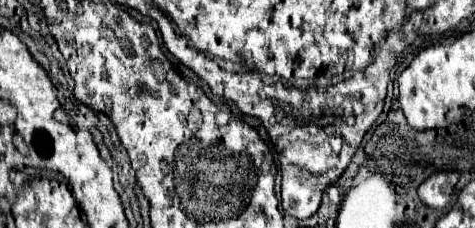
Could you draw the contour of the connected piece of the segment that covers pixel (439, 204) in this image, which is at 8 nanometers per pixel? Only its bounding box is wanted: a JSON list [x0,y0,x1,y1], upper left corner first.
[417,173,457,209]

